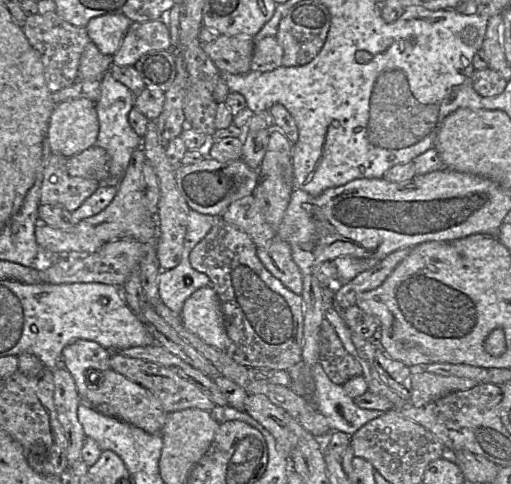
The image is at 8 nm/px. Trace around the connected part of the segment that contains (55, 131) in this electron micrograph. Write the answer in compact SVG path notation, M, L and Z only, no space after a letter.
M79 98L55 106L46 138L52 154L70 157L96 145L98 134L96 102Z

